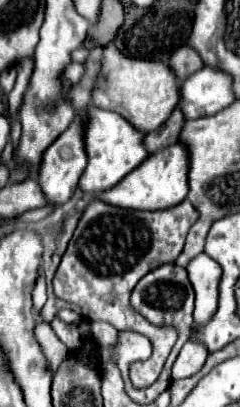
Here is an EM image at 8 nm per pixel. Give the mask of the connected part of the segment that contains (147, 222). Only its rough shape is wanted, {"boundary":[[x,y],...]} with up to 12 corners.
{"boundary":[[93,200],[53,278],[85,320],[153,344],[131,382],[155,382],[177,340],[129,302],[175,262],[189,200],[155,212]]}

